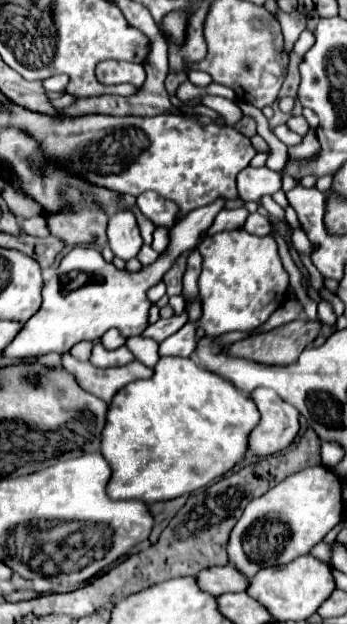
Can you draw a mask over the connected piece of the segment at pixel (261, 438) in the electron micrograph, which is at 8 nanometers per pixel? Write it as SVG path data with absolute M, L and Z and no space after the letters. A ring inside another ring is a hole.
M261 387L251 395L259 407L261 421L249 435L249 451L263 457L289 447L301 429L299 409L283 401L271 389Z

